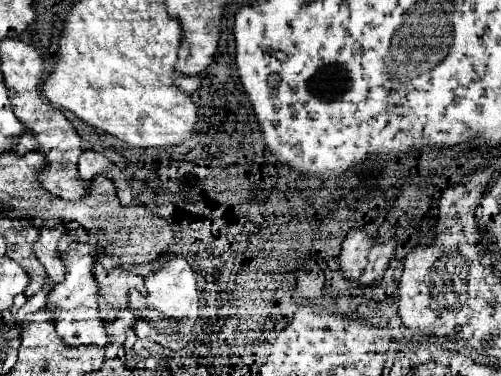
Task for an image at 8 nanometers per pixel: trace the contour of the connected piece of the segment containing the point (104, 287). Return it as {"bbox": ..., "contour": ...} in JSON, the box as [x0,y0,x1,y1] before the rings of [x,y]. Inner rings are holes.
{"bbox":[94,264,136,310],"contour":[[[94,264],[94,278],[98,282],[98,306],[100,310],[124,304],[124,296],[130,288],[136,286],[136,276],[124,268],[106,270],[102,264]]]}

